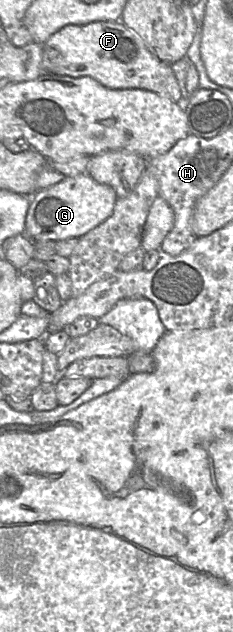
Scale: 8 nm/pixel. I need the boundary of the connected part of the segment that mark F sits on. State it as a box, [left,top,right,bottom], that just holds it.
[42,21,181,102]

